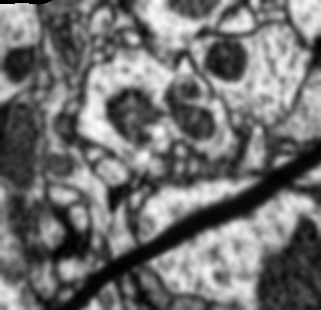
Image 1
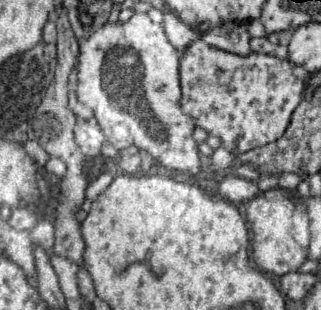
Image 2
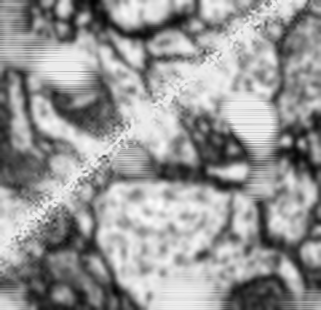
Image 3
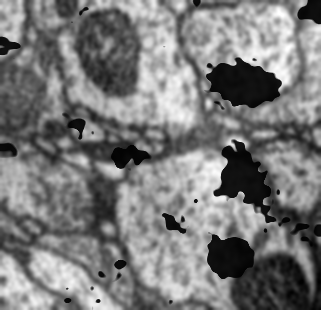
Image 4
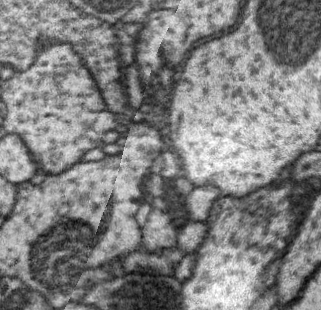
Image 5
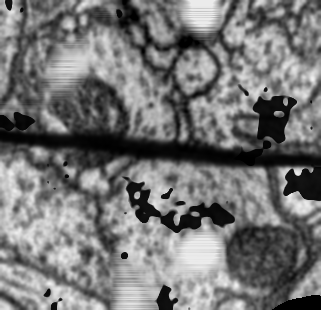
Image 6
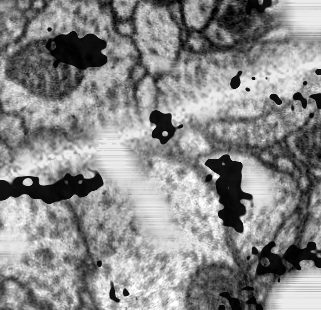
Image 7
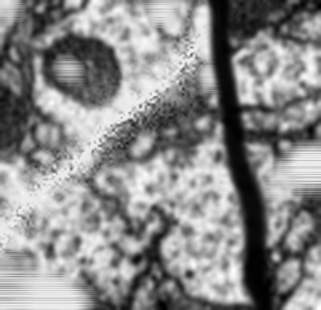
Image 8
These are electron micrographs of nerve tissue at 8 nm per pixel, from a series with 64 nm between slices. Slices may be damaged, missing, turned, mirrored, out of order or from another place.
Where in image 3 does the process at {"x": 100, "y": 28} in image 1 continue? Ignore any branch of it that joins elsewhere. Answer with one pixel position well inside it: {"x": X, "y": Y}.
{"x": 67, "y": 7}

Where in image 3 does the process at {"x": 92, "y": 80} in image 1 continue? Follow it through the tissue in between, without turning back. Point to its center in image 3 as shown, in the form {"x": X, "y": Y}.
{"x": 91, "y": 98}

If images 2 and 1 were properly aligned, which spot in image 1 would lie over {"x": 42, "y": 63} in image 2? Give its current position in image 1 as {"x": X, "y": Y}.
{"x": 29, "y": 108}

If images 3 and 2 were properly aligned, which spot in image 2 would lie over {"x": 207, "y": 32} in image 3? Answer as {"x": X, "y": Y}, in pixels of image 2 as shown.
{"x": 262, "y": 38}

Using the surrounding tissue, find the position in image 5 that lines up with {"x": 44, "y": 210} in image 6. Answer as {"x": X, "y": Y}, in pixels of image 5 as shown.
{"x": 231, "y": 254}

